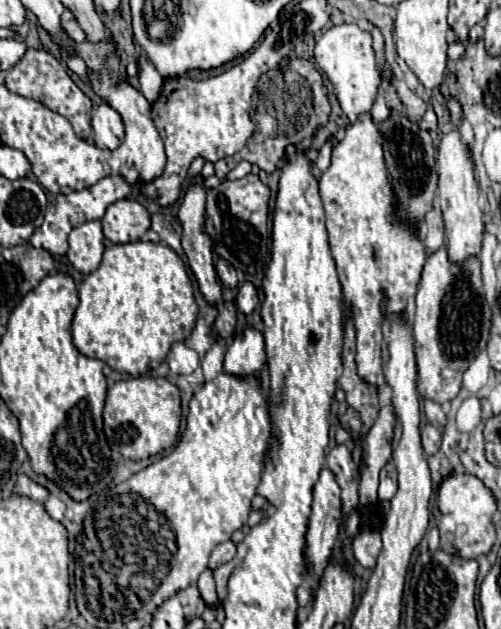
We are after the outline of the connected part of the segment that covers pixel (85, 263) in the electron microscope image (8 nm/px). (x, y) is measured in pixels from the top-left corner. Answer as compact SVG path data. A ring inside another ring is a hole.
M88 221L70 233L68 259L80 273L88 275L102 263L102 253L106 249L100 221Z

